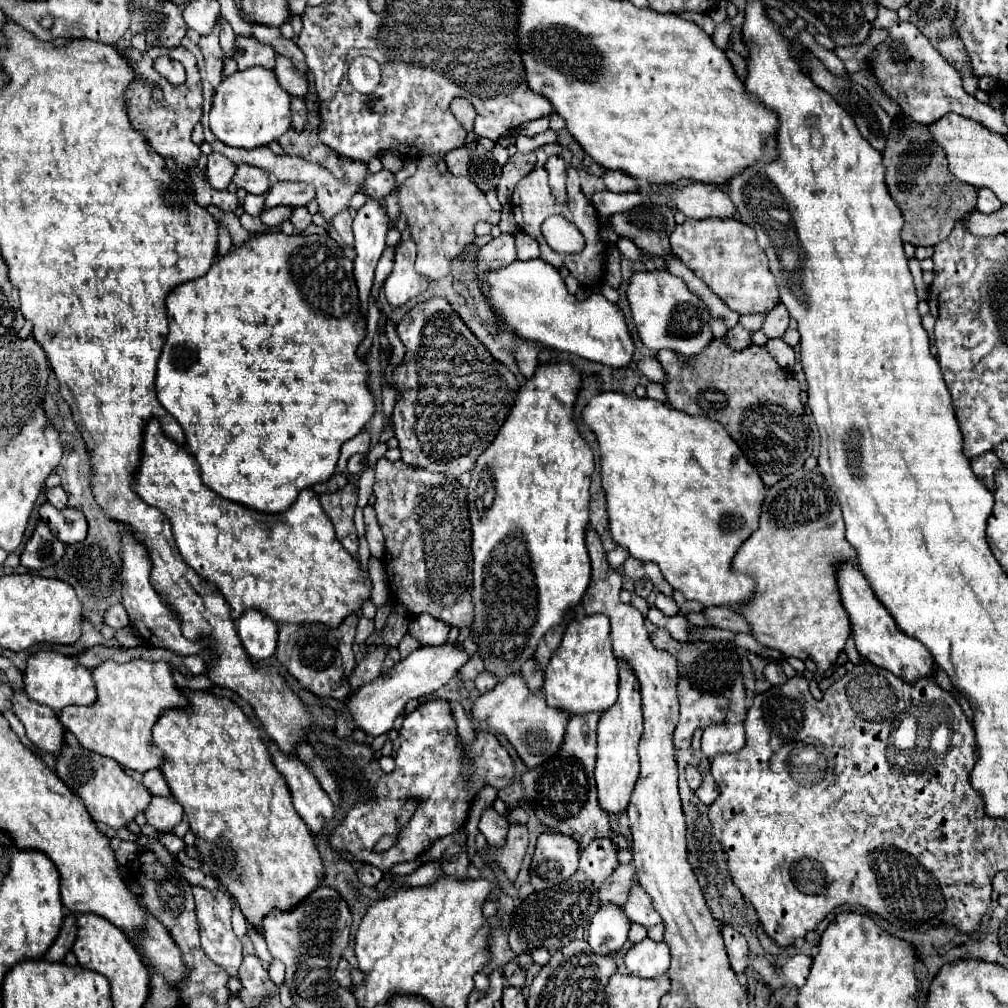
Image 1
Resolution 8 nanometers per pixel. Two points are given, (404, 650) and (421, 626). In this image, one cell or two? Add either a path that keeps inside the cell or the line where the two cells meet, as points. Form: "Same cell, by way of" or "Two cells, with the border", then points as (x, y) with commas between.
Two cells, with the border (408, 633), (413, 638), (415, 638), (415, 640), (419, 641), (420, 646)

